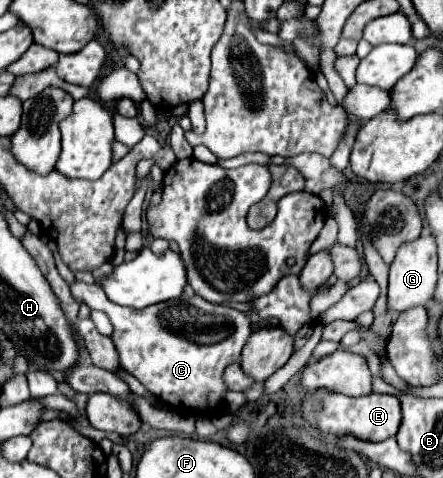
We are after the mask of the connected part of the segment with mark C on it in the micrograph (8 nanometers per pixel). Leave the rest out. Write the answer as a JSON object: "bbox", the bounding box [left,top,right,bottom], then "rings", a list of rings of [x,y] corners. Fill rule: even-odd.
{"bbox":[69,281,253,413],"rings":[[[73,281],[69,289],[71,289],[71,295],[77,299],[77,303],[85,303],[89,309],[107,313],[107,317],[111,319],[115,327],[115,333],[111,339],[117,347],[121,367],[129,371],[135,379],[139,379],[155,397],[165,399],[165,403],[169,403],[175,409],[179,407],[191,413],[215,413],[223,405],[227,387],[221,375],[229,363],[239,361],[241,349],[247,343],[249,335],[253,333],[251,321],[245,313],[203,301],[199,295],[179,297],[167,303],[157,303],[153,307],[135,311],[131,307],[121,307],[121,305],[111,303],[97,283],[87,285],[83,281]]]}

